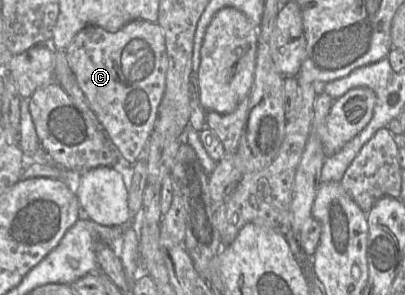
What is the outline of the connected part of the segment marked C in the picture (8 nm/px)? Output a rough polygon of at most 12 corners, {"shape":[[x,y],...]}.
{"shape":[[86,26],[65,55],[121,160],[145,154],[165,89],[161,27]]}

